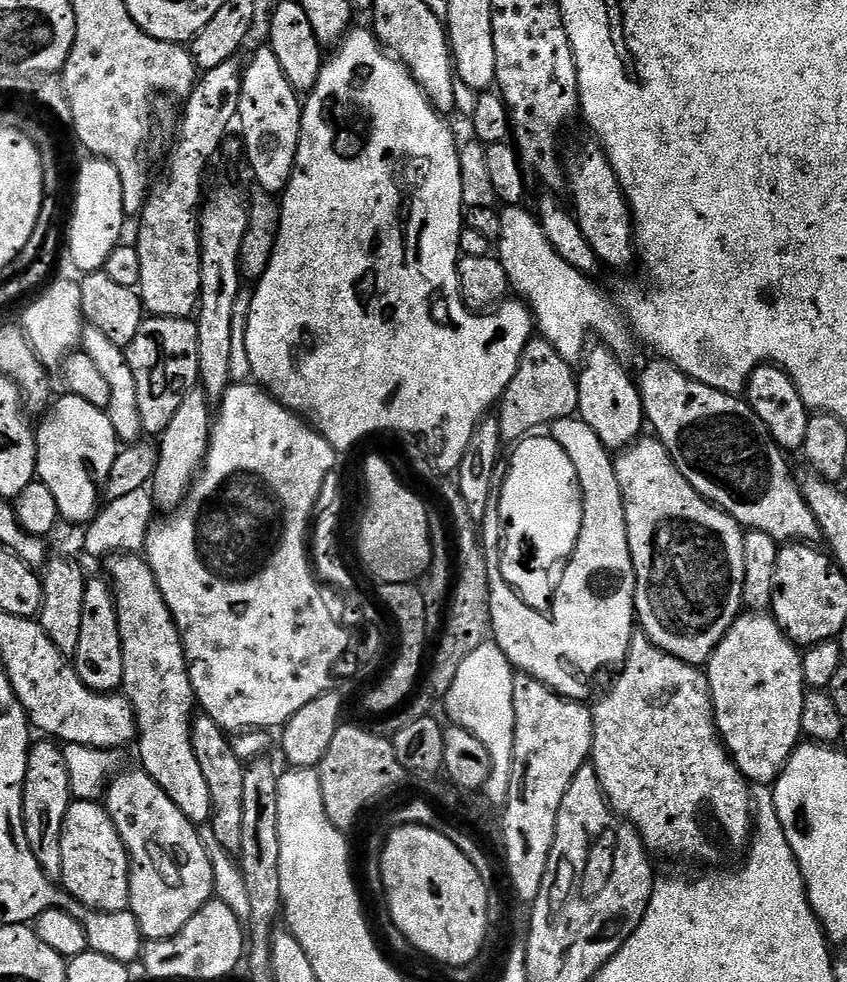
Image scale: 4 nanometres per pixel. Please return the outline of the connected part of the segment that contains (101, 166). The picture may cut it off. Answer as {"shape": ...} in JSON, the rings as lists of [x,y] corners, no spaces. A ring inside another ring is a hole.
{"shape":[[[88,158],[76,176],[76,205],[72,208],[72,221],[68,224],[68,252],[72,255],[72,264],[81,268],[81,273],[98,272],[103,269],[106,258],[121,243],[126,217],[122,210],[122,181],[118,178],[118,170],[110,166],[110,162],[99,158]]]}

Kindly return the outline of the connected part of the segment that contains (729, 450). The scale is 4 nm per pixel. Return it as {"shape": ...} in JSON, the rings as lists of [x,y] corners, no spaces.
{"shape":[[[652,358],[641,370],[638,387],[644,403],[644,419],[656,431],[653,432],[655,439],[666,446],[686,482],[690,482],[700,496],[735,518],[741,528],[753,528],[753,533],[767,536],[773,542],[816,542],[821,539],[818,518],[814,518],[798,480],[796,484],[792,477],[789,457],[772,441],[772,435],[761,424],[758,414],[754,414],[747,399],[692,380],[670,361],[659,358]]]}

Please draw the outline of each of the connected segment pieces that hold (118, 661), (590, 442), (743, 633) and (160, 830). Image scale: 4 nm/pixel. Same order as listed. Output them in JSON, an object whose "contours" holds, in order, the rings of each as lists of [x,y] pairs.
{"contours":[[[[89,579],[86,598],[82,598],[82,630],[78,637],[78,650],[74,657],[78,678],[91,692],[115,693],[124,683],[122,674],[122,638],[118,632],[116,597],[107,579]]],[[[579,418],[559,420],[550,425],[551,439],[562,450],[572,452],[574,467],[580,468],[582,490],[588,495],[588,516],[582,526],[580,548],[574,550],[574,563],[568,568],[556,616],[544,620],[520,605],[518,594],[501,583],[496,570],[489,571],[491,639],[506,654],[513,669],[538,678],[550,690],[568,700],[587,701],[592,679],[607,664],[628,655],[632,633],[637,627],[636,575],[626,534],[626,514],[622,490],[618,486],[613,453]]],[[[741,614],[708,659],[706,675],[712,695],[712,715],[716,717],[716,730],[729,756],[736,763],[736,769],[753,785],[775,785],[792,751],[801,743],[802,702],[806,691],[801,655],[801,649],[789,640],[771,615]]],[[[142,770],[136,772],[121,771],[107,785],[106,807],[118,834],[124,843],[124,849],[128,851],[128,877],[130,878],[130,902],[129,909],[138,918],[138,926],[145,941],[169,940],[171,936],[176,936],[206,902],[213,899],[215,890],[215,876],[210,858],[200,840],[200,833],[197,825],[192,824],[170,802],[166,790],[154,782]]]]}

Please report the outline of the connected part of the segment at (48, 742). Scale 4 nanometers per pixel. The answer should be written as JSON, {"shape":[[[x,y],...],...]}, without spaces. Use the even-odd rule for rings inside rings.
{"shape":[[[40,738],[28,750],[24,779],[24,829],[26,842],[30,842],[34,858],[38,858],[38,866],[42,866],[54,882],[59,881],[62,870],[62,822],[73,799],[63,747],[51,738]]]}

